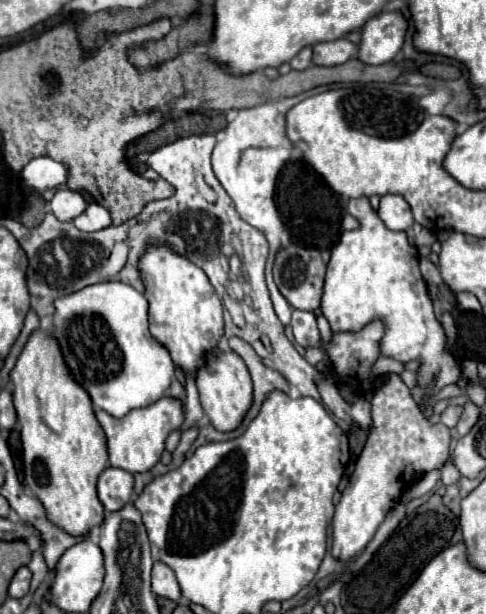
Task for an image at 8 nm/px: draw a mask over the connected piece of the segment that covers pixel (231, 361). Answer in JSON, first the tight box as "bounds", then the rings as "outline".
{"bounds":[197,351,253,431],"outline":[[[219,351],[207,355],[205,365],[197,371],[197,389],[203,411],[217,431],[235,431],[243,423],[243,417],[251,407],[253,385],[247,367],[243,365],[243,359],[237,353]]]}

